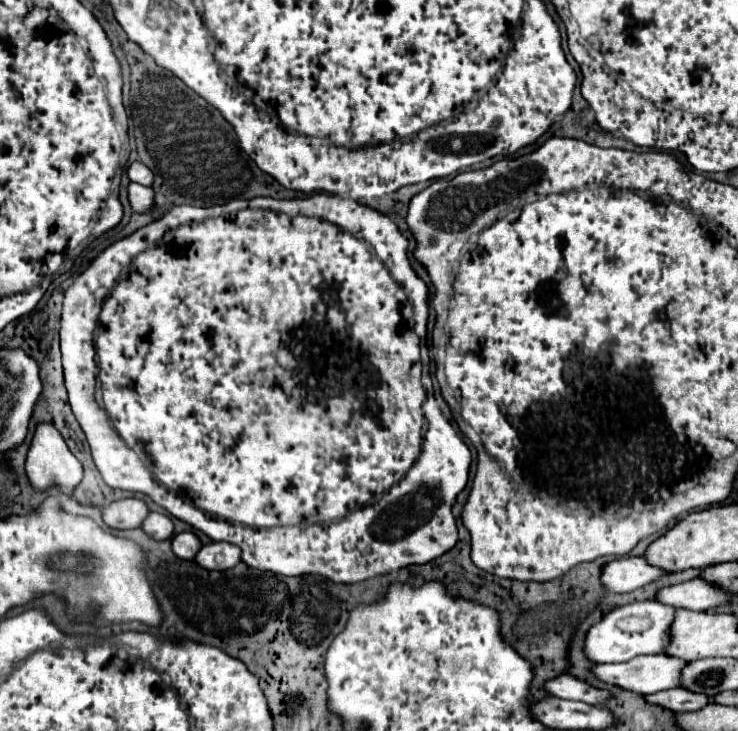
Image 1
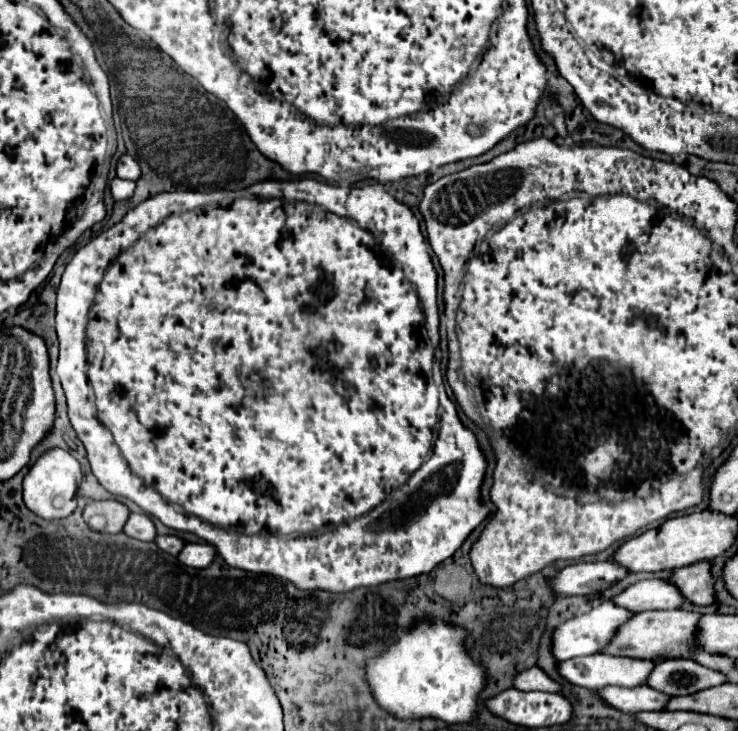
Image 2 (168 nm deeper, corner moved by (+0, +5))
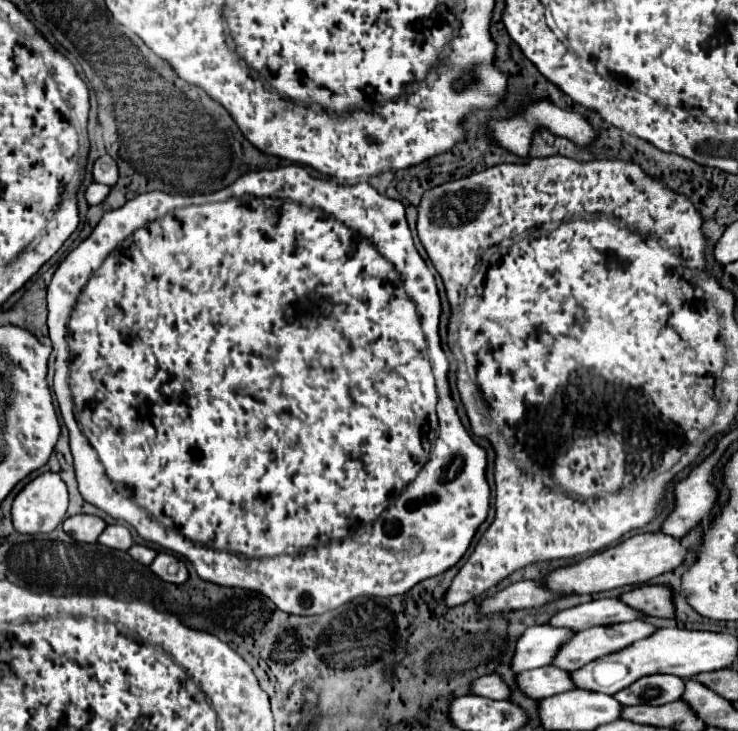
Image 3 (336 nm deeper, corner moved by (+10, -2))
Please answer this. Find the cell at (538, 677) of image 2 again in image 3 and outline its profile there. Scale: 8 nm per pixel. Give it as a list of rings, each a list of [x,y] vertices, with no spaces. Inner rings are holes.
[[[484,675],[482,679],[474,679],[474,695],[488,699],[508,699],[510,689],[498,675]]]

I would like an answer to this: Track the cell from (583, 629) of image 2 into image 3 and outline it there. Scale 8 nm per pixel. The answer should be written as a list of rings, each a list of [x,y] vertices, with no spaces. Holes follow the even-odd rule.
[[[536,625],[528,627],[522,637],[516,641],[514,657],[510,661],[510,669],[514,673],[536,669],[550,665],[556,657],[560,645],[568,641],[574,633],[570,629],[558,629],[550,625]]]

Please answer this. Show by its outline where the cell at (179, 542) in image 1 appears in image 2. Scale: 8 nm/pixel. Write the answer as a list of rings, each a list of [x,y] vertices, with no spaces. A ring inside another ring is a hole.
[[[156,536],[156,544],[164,550],[164,552],[168,552],[168,554],[172,554],[172,556],[178,556],[180,552],[182,552],[182,548],[184,548],[184,540],[182,538],[178,538],[178,536]]]

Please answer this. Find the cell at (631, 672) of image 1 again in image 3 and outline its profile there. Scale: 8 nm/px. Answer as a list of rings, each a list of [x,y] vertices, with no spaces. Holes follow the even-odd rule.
[[[550,665],[530,671],[520,671],[516,675],[516,685],[522,691],[522,695],[530,699],[544,699],[574,689],[570,673]]]

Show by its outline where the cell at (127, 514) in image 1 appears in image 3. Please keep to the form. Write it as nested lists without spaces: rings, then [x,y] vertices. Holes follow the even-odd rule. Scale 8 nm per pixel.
[[[74,515],[74,517],[68,517],[62,527],[70,537],[82,543],[94,543],[98,535],[104,531],[106,523],[94,515]]]

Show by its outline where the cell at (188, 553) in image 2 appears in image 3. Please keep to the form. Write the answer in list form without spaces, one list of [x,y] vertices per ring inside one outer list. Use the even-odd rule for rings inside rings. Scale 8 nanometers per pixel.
[[[158,553],[150,565],[150,571],[154,571],[154,575],[158,575],[162,581],[176,583],[176,585],[182,585],[188,579],[186,565],[178,557],[168,553]]]

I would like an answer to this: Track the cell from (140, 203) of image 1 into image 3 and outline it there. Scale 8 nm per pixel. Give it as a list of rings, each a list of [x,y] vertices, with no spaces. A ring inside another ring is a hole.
[[[90,183],[90,185],[86,187],[86,193],[84,193],[84,197],[86,197],[88,205],[98,205],[98,203],[102,203],[102,201],[106,199],[106,195],[108,195],[108,193],[110,193],[110,187],[108,187],[108,185]]]

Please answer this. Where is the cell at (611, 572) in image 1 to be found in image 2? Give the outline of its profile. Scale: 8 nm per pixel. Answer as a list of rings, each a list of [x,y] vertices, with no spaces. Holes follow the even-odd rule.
[[[614,560],[594,562],[594,564],[572,564],[560,570],[556,578],[550,580],[550,588],[558,596],[584,596],[598,594],[618,580],[628,576],[628,568],[618,566]]]

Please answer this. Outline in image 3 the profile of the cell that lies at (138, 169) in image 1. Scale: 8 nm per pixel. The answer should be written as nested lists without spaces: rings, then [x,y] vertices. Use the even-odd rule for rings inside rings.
[[[110,155],[98,157],[92,167],[92,177],[94,177],[94,181],[98,181],[102,185],[112,187],[118,181],[118,167],[116,167],[114,159]]]

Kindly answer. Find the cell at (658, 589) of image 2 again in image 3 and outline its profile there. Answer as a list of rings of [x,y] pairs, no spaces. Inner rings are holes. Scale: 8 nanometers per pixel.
[[[612,597],[612,599],[598,599],[572,609],[558,611],[556,615],[550,617],[548,625],[566,627],[570,631],[582,631],[594,625],[610,625],[610,623],[622,623],[634,619],[644,619],[644,615],[624,605],[620,599]]]

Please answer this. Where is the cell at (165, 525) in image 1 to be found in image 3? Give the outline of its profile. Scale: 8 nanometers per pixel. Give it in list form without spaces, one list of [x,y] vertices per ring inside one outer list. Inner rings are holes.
[[[108,525],[102,535],[98,537],[98,543],[110,549],[120,549],[120,551],[128,551],[132,547],[132,535],[124,525]]]

